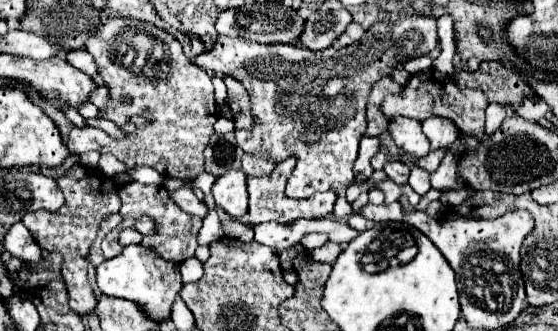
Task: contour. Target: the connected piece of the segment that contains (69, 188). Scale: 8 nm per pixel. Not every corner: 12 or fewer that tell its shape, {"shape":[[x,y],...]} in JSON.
{"shape":[[75,165],[57,211],[23,223],[39,247],[63,255],[69,307],[95,311],[87,255],[99,223],[121,207],[117,183]]}

